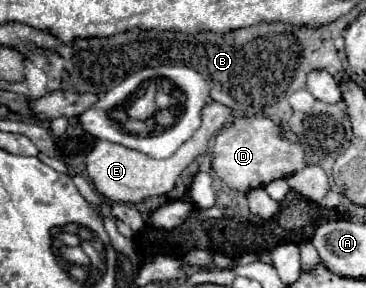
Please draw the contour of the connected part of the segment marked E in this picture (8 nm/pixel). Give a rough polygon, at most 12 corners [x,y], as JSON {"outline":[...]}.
{"outline":[[210,101],[200,129],[154,161],[96,141],[86,155],[94,187],[114,203],[142,203],[174,189],[180,173],[232,109]]}

